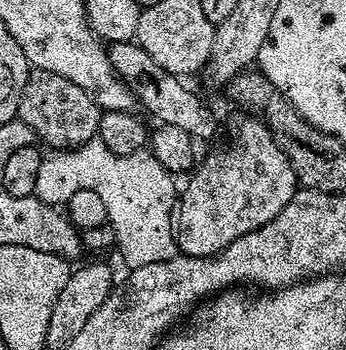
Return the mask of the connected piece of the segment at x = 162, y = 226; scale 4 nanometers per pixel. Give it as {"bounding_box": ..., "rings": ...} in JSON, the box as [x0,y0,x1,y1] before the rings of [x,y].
{"bounding_box":[42,137,178,268],"rings":[[[97,137],[80,147],[56,149],[48,154],[42,159],[44,202],[67,204],[68,199],[78,193],[78,189],[98,193],[103,214],[107,222],[112,224],[115,246],[120,246],[125,268],[154,265],[154,261],[170,261],[170,257],[178,253],[174,230],[178,183],[165,167],[158,165],[151,150],[136,151],[133,155],[115,155]]]}

